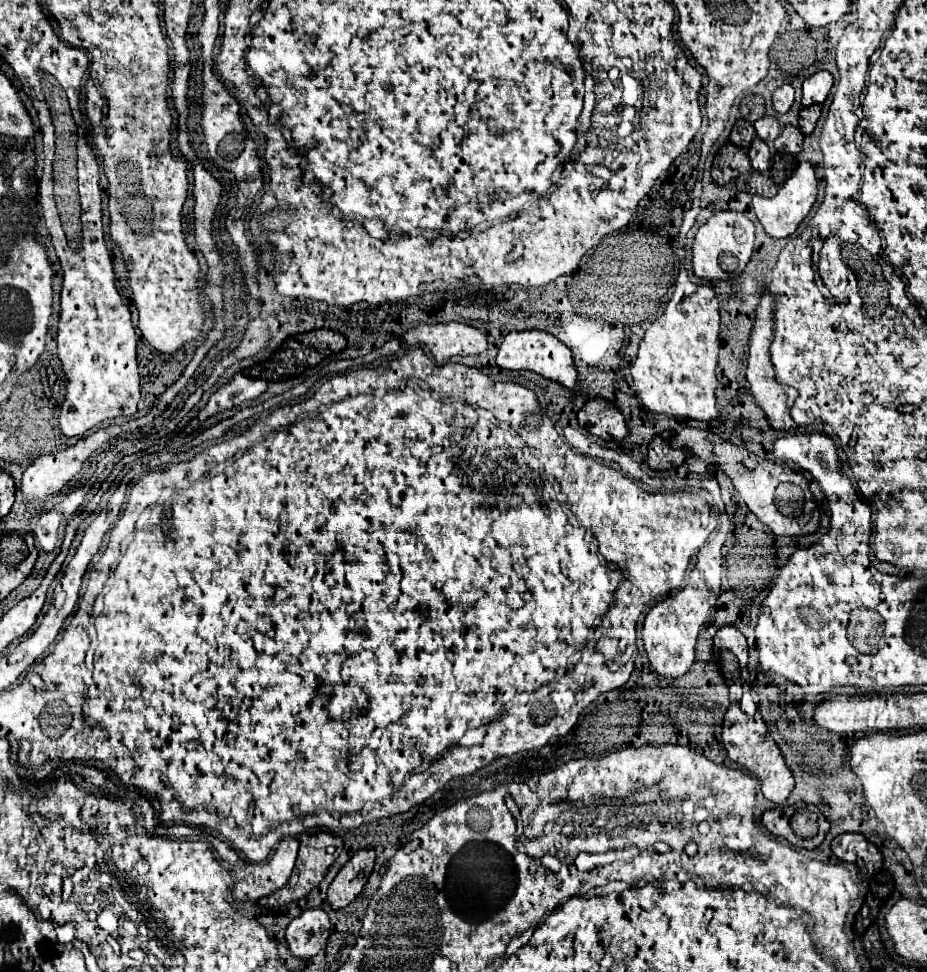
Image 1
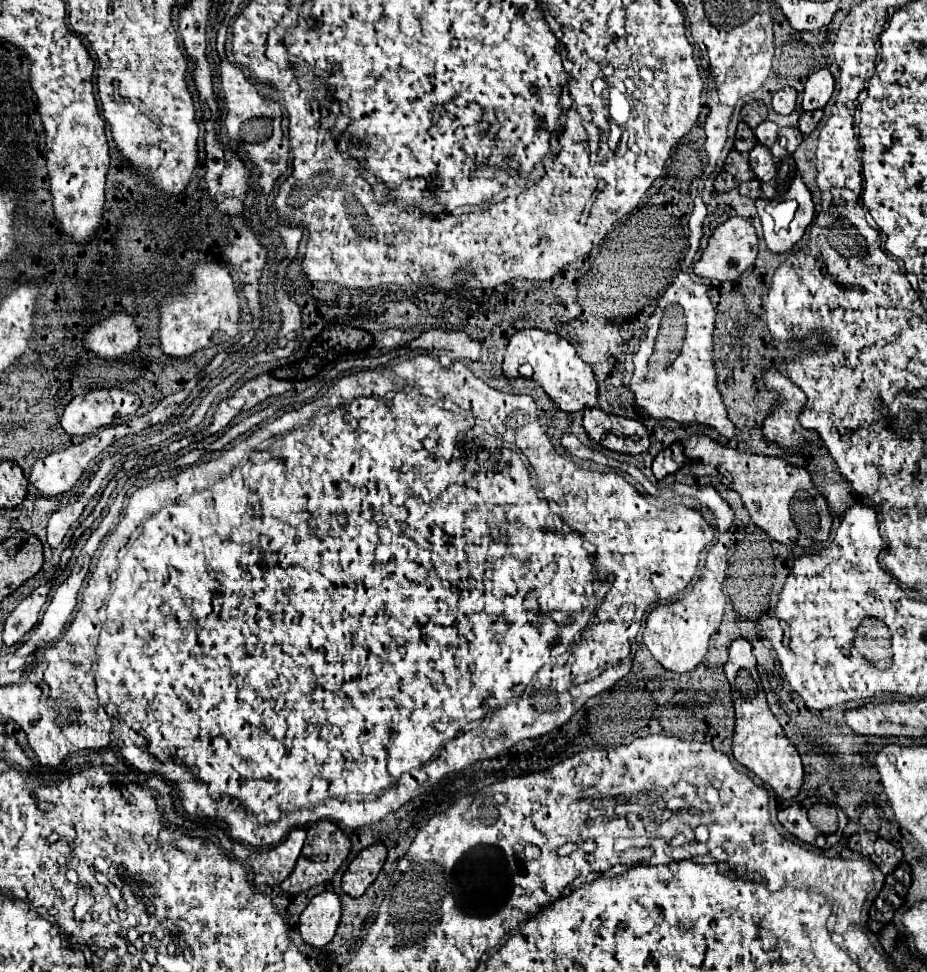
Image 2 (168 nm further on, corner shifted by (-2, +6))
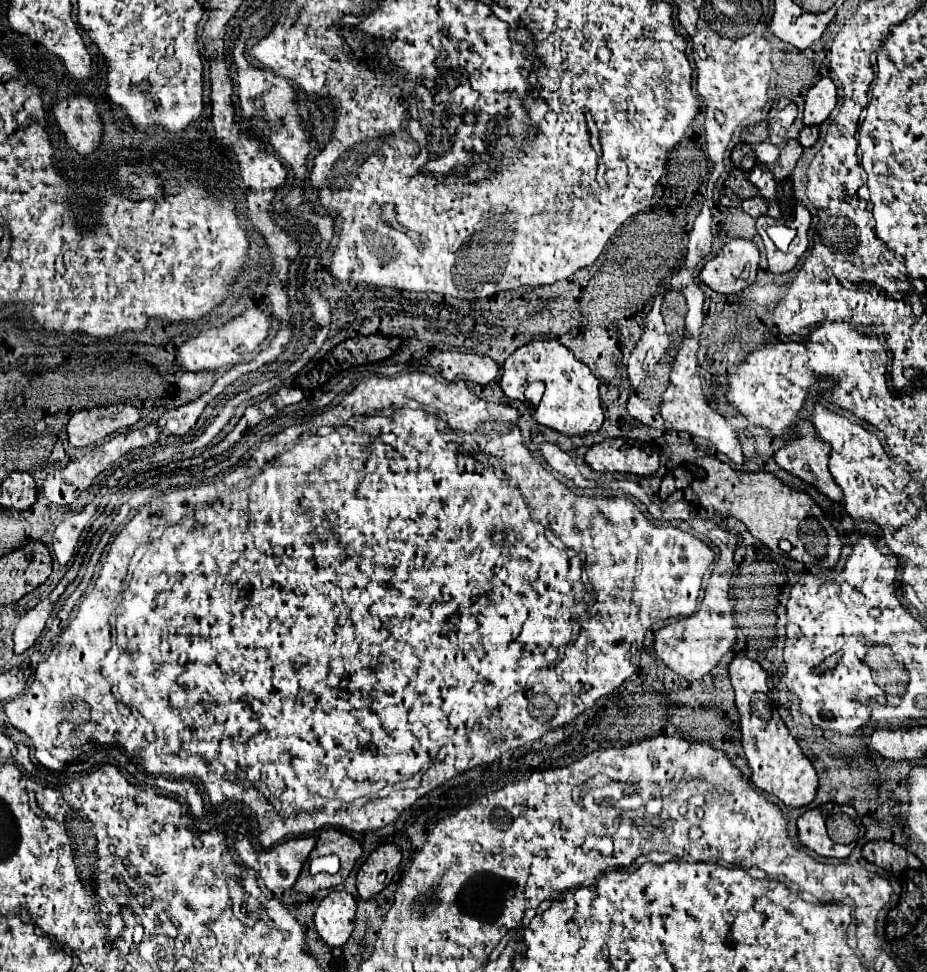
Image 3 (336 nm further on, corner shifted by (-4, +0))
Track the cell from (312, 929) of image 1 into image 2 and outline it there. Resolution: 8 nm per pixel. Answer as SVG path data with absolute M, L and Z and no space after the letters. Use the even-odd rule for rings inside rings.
M325 891L315 895L299 917L299 933L303 941L313 947L327 945L335 937L339 917L341 905L335 893Z

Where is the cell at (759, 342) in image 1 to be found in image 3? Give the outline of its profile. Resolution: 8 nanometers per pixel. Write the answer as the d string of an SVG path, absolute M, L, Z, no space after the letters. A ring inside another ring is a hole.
M801 421L799 427L797 427L797 433L799 437L791 437L787 441L785 447L781 447L777 453L775 453L775 461L781 469L785 469L787 473L799 477L801 481L809 483L811 487L815 487L821 495L825 495L829 501L833 503L843 503L843 495L841 495L841 489L835 485L831 473L829 473L829 457L831 457L831 445L825 443L825 441L819 441L819 435L813 427L811 421Z

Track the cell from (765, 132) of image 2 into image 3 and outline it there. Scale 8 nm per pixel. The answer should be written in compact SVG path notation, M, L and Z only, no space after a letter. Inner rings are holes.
M763 141L763 143L759 143L759 145L755 147L755 155L757 155L757 159L759 159L761 163L771 165L771 163L775 163L777 157L779 157L779 147L771 145L769 141Z

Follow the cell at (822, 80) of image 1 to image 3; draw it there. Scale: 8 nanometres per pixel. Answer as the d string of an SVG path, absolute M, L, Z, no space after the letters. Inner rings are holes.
M829 77L817 81L807 93L805 115L803 115L805 125L807 127L821 125L829 117L829 113L835 109L835 105L837 105L837 89L833 81Z

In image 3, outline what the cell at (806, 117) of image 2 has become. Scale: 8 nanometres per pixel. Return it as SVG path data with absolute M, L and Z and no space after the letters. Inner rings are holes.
M803 127L799 135L799 143L807 149L817 141L817 137L819 137L819 127Z

